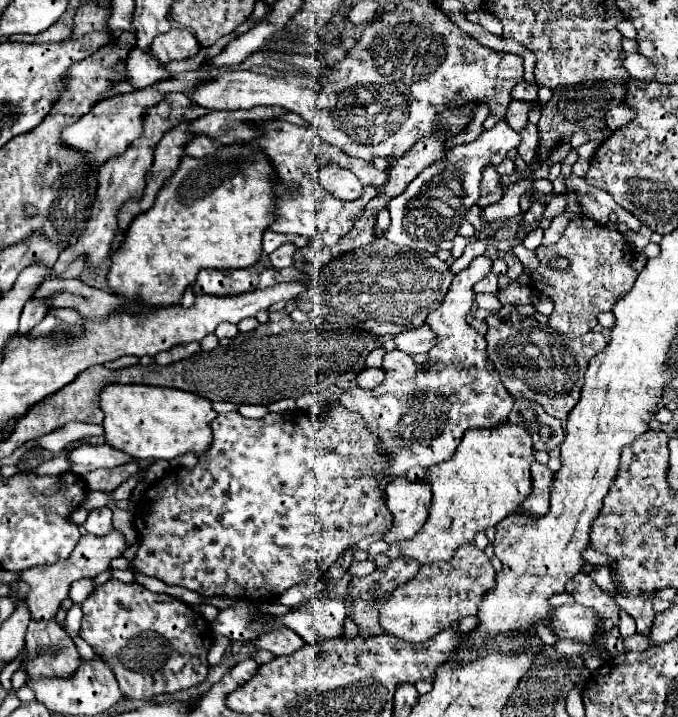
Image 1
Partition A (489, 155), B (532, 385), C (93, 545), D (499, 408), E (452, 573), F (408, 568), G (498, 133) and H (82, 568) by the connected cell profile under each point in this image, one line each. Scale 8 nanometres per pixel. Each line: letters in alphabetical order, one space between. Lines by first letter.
A G
B
C H
D
E
F

